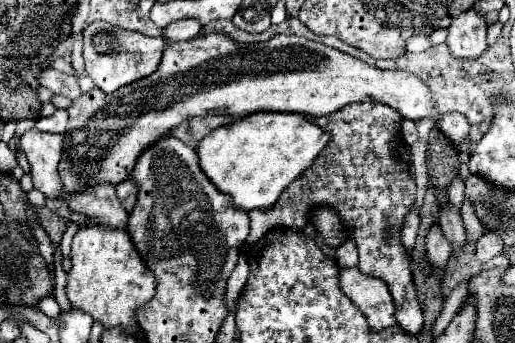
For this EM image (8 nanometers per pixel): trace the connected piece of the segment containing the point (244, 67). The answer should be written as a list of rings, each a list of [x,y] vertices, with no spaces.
[[[211,32],[211,34],[199,34],[195,38],[191,38],[189,42],[179,42],[179,44],[169,44],[163,52],[163,58],[161,58],[161,64],[157,66],[157,70],[147,76],[147,78],[141,78],[137,82],[131,82],[123,88],[119,88],[117,92],[113,94],[105,94],[101,92],[99,88],[79,96],[73,100],[73,104],[67,108],[69,112],[69,130],[65,132],[65,148],[63,148],[63,156],[61,156],[61,162],[59,162],[59,174],[61,174],[61,180],[65,184],[65,190],[69,194],[75,194],[75,192],[85,192],[89,190],[91,186],[95,186],[95,176],[99,182],[109,182],[113,186],[129,180],[131,176],[131,170],[135,166],[135,158],[139,158],[141,150],[149,144],[153,144],[161,134],[169,134],[173,126],[181,124],[183,120],[191,118],[191,116],[199,116],[199,114],[233,114],[233,116],[243,116],[243,114],[251,114],[251,112],[261,112],[261,110],[271,110],[271,112],[299,112],[299,114],[309,114],[309,116],[329,116],[333,112],[337,112],[339,108],[343,108],[345,104],[353,104],[353,102],[381,102],[381,104],[387,104],[391,108],[395,108],[403,118],[407,120],[413,120],[413,122],[419,122],[419,120],[425,120],[425,118],[431,118],[435,114],[435,102],[433,102],[433,94],[429,90],[429,86],[425,86],[425,82],[421,82],[419,76],[411,74],[411,72],[405,72],[405,70],[381,70],[381,68],[375,68],[375,66],[369,66],[365,64],[363,60],[351,56],[351,54],[345,54],[341,50],[335,50],[331,46],[325,46],[321,42],[313,42],[313,40],[307,40],[303,36],[295,36],[295,34],[275,34],[271,40],[267,42],[255,42],[255,44],[241,44],[237,40],[233,40],[229,34],[221,34],[221,32]]]

